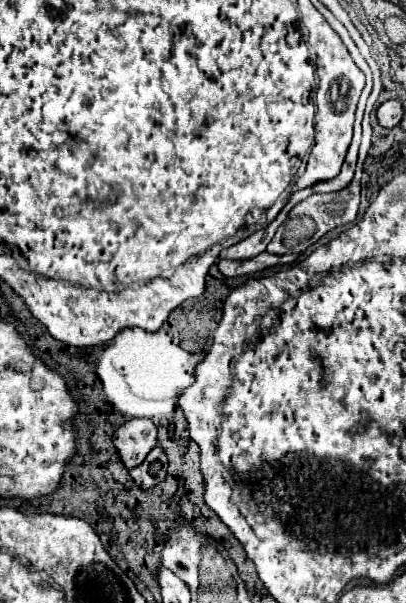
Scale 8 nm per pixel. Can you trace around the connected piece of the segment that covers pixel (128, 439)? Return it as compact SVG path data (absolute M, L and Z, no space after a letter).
M131 419L117 429L113 443L125 467L133 469L141 465L147 453L157 445L157 427L151 419Z

